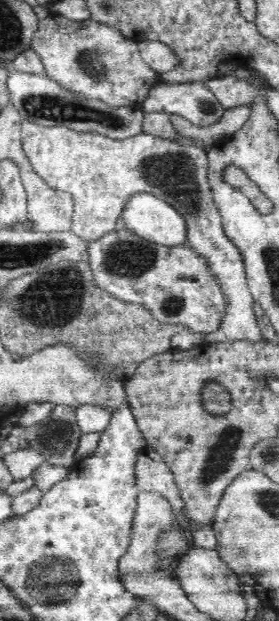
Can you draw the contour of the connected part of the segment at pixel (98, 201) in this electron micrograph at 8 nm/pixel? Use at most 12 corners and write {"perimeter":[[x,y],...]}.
{"perimeter":[[22,121],[23,152],[73,196],[71,231],[115,231],[150,193],[185,218],[225,315],[205,343],[263,339],[204,149]]}

